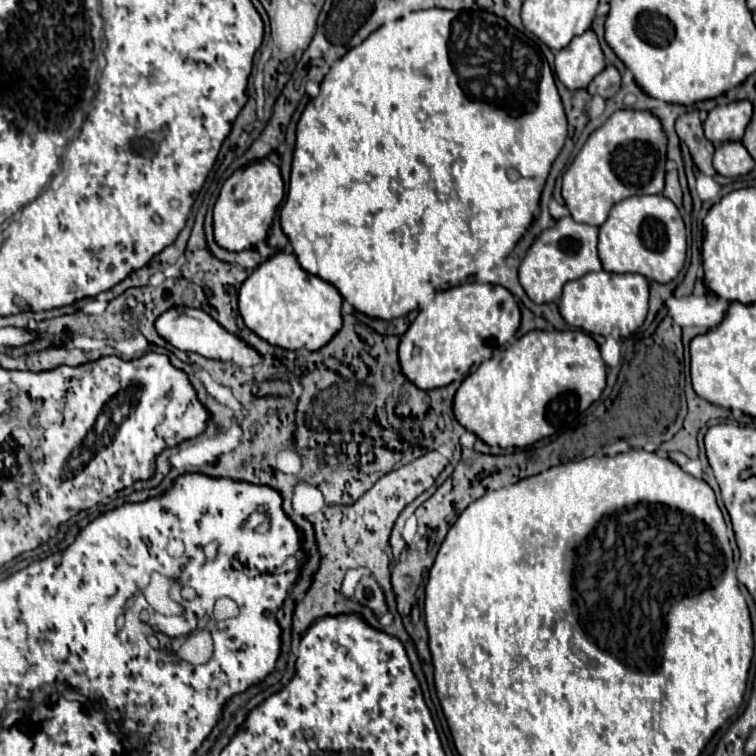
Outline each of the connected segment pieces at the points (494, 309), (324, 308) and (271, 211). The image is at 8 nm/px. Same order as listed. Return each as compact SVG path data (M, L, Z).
M461 284L439 292L435 300L419 312L401 336L401 372L421 390L433 390L461 380L473 364L487 360L495 350L505 348L519 328L521 312L509 290L495 284Z
M287 252L273 254L243 282L239 312L245 326L259 338L285 350L319 350L341 330L341 294L335 286L305 272L297 258Z
M269 158L257 160L255 164L249 164L233 172L223 184L221 194L213 208L215 242L229 252L241 252L253 248L257 242L261 242L267 236L267 230L270 230L273 224L277 206L283 202L283 196L285 196L285 186L281 172Z

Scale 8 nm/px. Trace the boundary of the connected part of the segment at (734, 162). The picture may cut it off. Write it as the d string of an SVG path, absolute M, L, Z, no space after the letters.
M741 142L735 144L721 144L715 148L713 156L713 166L721 176L745 176L753 170L755 160L749 156L749 152L743 148Z

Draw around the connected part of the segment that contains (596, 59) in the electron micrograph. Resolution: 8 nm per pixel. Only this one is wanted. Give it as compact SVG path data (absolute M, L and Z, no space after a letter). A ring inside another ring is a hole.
M593 30L575 36L567 48L555 54L555 74L569 90L587 88L605 64L605 56Z

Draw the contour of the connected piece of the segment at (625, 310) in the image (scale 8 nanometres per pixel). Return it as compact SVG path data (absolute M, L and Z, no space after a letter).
M589 272L579 280L567 282L563 286L563 296L559 300L559 312L563 320L587 334L609 336L613 328L619 328L621 338L631 336L647 316L649 282L641 274L611 274L611 272Z

